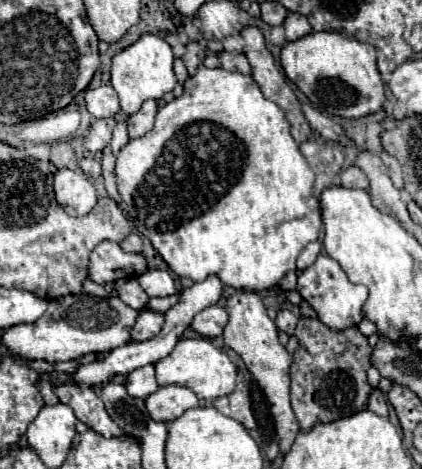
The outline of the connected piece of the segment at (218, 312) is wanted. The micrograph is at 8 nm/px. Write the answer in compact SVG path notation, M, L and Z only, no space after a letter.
M210 305L206 309L202 309L194 321L192 321L192 331L196 331L202 337L210 337L210 339L218 339L222 335L222 329L228 321L228 315L224 311L224 307L220 305Z

